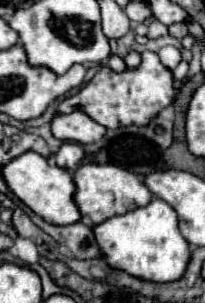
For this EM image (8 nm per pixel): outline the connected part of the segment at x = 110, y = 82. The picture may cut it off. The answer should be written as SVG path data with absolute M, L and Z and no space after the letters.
M143 52L141 66L137 70L125 70L117 74L109 66L103 66L95 74L95 78L87 82L75 96L69 96L59 104L59 112L69 114L73 110L83 110L87 116L91 116L105 128L117 128L117 122L121 126L143 126L163 108L167 108L173 102L173 98L173 74L161 64L155 52Z

